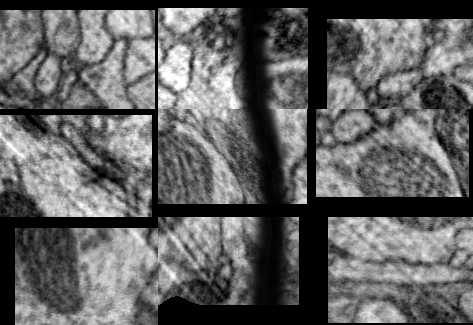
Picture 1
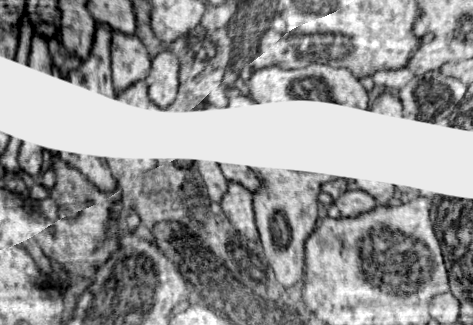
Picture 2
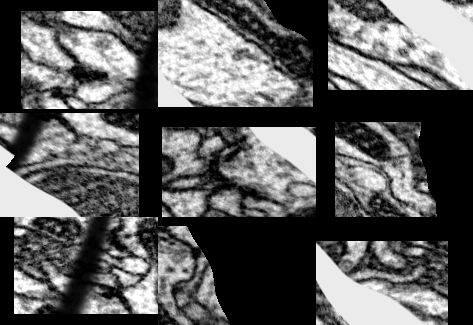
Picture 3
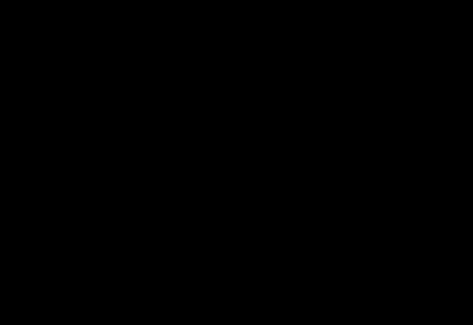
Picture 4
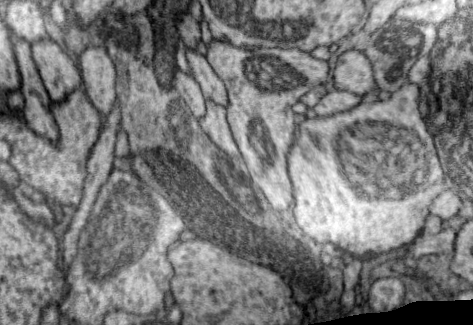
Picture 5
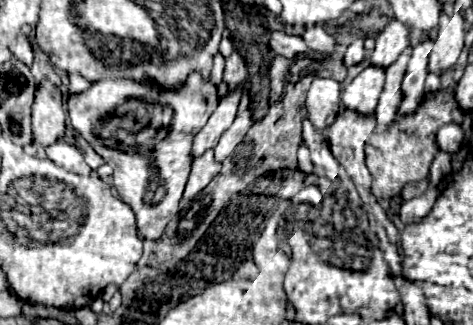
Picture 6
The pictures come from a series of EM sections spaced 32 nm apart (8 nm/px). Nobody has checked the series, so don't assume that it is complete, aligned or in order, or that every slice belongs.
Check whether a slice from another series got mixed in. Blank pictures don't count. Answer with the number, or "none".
3

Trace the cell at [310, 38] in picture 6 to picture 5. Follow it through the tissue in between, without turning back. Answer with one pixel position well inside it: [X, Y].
[93, 1]

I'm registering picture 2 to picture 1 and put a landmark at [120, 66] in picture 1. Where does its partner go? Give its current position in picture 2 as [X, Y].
[106, 72]

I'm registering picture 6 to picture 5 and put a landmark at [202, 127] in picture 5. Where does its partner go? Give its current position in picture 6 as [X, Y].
[217, 172]

